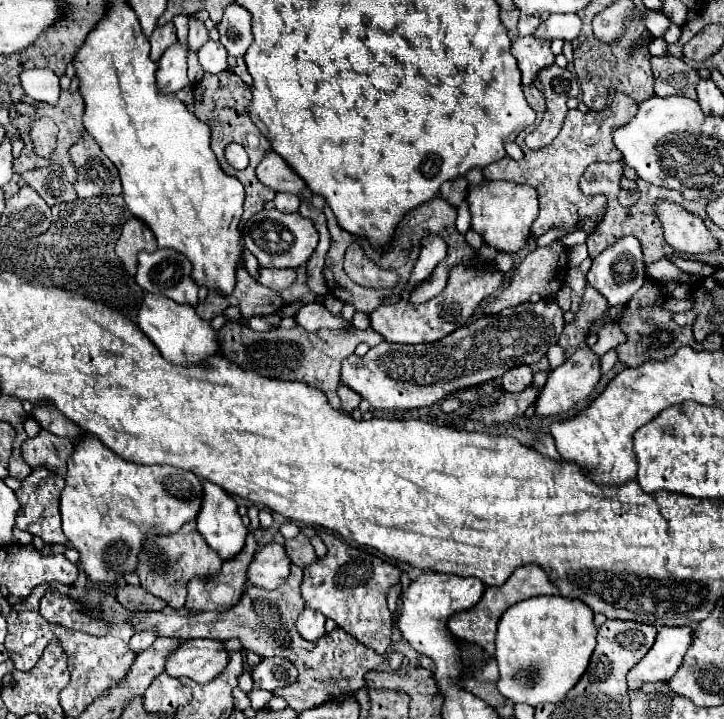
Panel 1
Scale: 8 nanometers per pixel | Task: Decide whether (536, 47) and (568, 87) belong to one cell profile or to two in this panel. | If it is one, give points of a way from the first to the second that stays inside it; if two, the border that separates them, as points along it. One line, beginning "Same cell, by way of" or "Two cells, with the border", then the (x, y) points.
Two cells, with the border (534, 85), (534, 82), (538, 79), (538, 74), (544, 68), (550, 67), (552, 66), (552, 64), (555, 63)

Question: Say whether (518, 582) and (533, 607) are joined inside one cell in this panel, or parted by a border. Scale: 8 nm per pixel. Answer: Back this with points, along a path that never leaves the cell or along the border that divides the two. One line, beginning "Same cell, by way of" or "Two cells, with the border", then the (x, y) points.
Two cells, with the border (493, 657), (496, 649), (497, 625), (501, 620), (502, 614), (508, 608), (528, 598), (543, 595), (560, 595)

